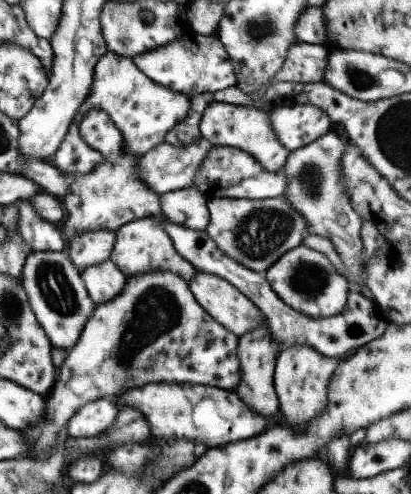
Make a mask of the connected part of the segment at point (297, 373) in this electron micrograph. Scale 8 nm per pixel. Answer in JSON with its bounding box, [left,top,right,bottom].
[274,344,342,429]

